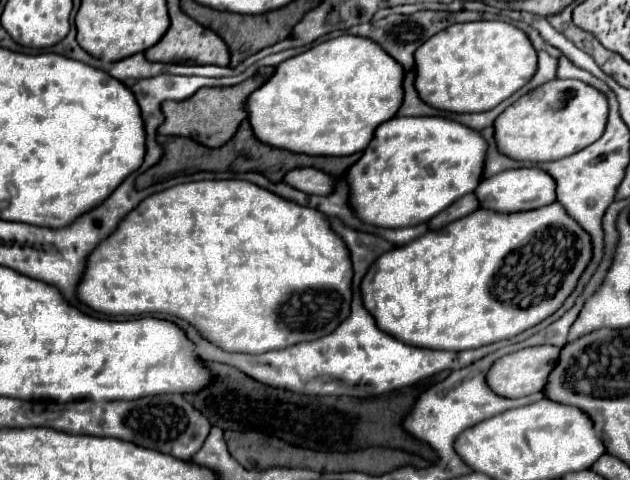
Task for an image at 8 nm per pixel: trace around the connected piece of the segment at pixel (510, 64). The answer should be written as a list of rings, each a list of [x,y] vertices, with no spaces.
[[[508,22],[452,24],[414,54],[416,90],[422,102],[446,112],[486,112],[520,90],[536,72],[536,50],[522,30]]]

